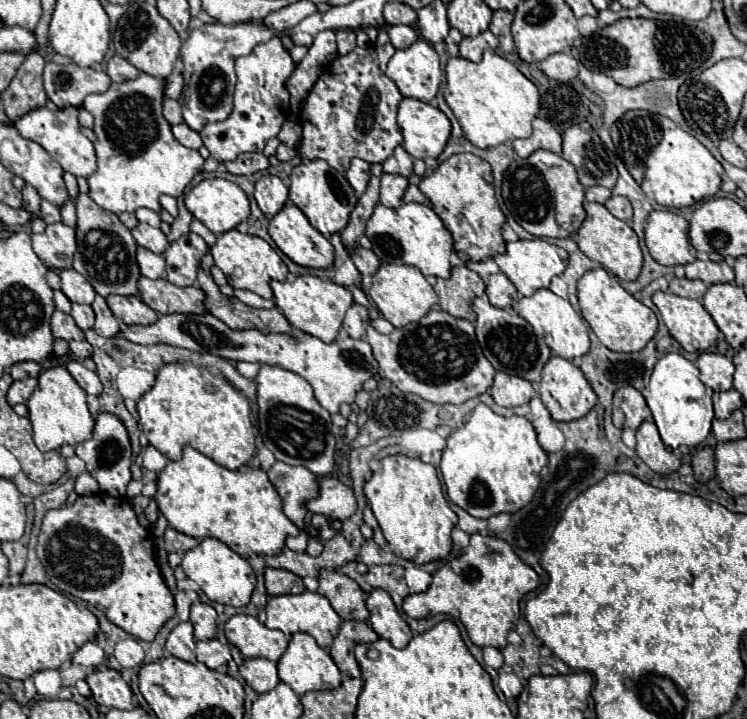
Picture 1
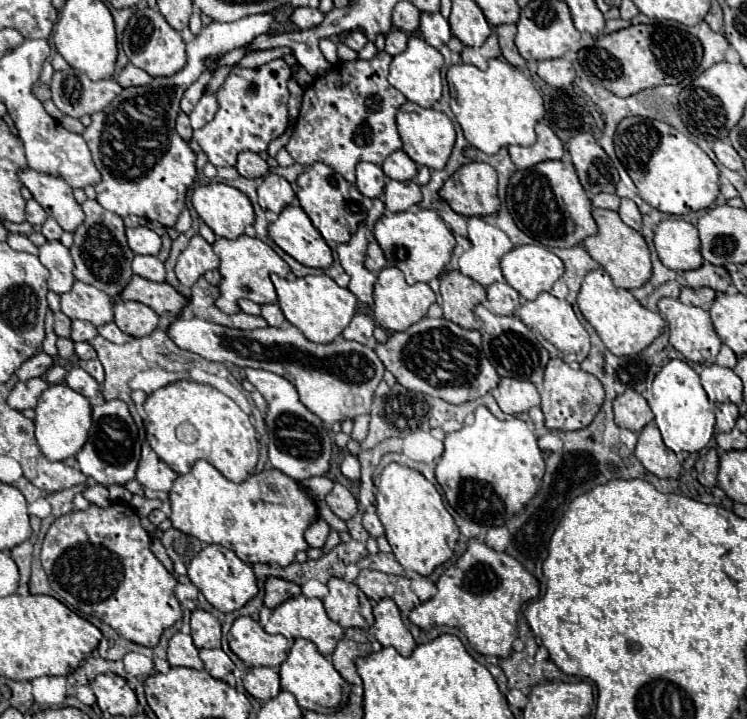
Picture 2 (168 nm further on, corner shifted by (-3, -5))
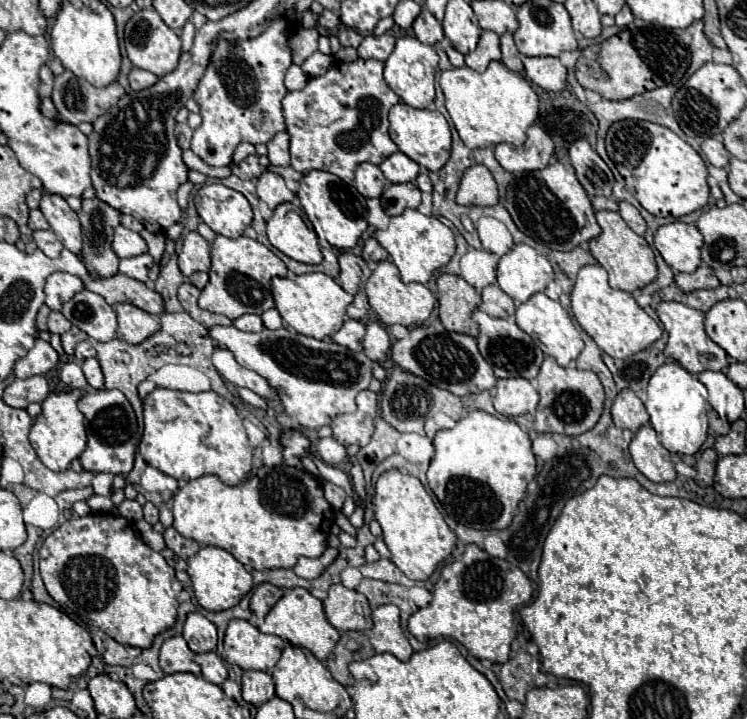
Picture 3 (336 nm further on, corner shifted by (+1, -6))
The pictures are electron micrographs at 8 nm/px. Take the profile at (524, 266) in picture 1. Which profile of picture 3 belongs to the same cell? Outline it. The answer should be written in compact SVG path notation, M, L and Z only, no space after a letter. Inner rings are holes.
M516 244L504 254L498 262L496 274L498 286L518 302L526 302L532 294L544 292L554 280L554 270L548 258L526 244Z

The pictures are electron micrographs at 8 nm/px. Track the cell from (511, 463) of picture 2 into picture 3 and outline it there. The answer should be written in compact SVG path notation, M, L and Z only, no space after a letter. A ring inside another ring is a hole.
M472 410L454 428L438 430L434 448L436 454L426 478L444 512L468 528L506 528L526 494L528 482L536 476L536 458L528 434L516 422L506 422L484 410Z

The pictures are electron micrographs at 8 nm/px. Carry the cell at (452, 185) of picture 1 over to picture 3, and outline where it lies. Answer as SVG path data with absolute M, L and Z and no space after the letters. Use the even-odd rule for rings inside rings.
M470 166L458 188L456 196L462 206L494 206L498 204L498 186L486 166Z

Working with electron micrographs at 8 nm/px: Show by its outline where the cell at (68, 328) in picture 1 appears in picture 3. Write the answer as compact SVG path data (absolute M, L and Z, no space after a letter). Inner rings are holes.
M50 312L48 316L48 330L54 332L54 334L64 334L72 328L72 324L64 318L62 312Z

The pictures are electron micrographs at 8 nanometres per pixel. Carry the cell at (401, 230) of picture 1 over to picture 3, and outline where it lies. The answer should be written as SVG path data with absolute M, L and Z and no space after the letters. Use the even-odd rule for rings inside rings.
M406 210L400 216L390 218L390 224L386 230L378 230L374 238L388 250L392 256L392 262L398 266L402 282L420 282L426 284L430 276L446 266L450 258L454 256L454 234L448 226L444 226L434 216L424 216L418 210Z

